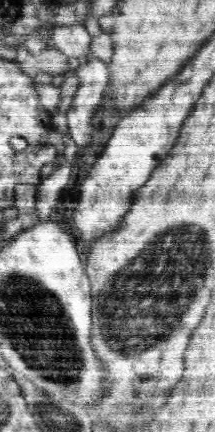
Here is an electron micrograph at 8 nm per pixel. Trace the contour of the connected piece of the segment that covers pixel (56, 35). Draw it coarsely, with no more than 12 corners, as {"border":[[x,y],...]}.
{"border":[[81,22],[50,26],[52,47],[88,57],[92,36]]}

